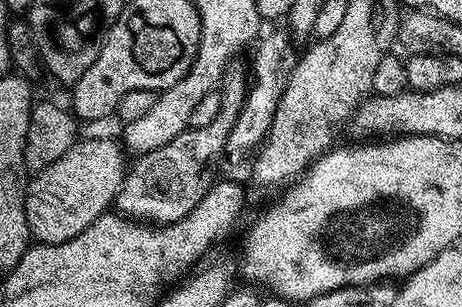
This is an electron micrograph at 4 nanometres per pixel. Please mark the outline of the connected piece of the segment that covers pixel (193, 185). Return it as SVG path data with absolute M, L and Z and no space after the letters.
M232 63L222 77L219 89L221 109L211 124L202 128L187 127L164 147L140 155L136 163L130 165L114 201L116 209L124 217L167 225L183 219L203 199L214 179L211 172L213 164L224 155L229 132L247 101L249 82L245 80L245 70L240 64Z

